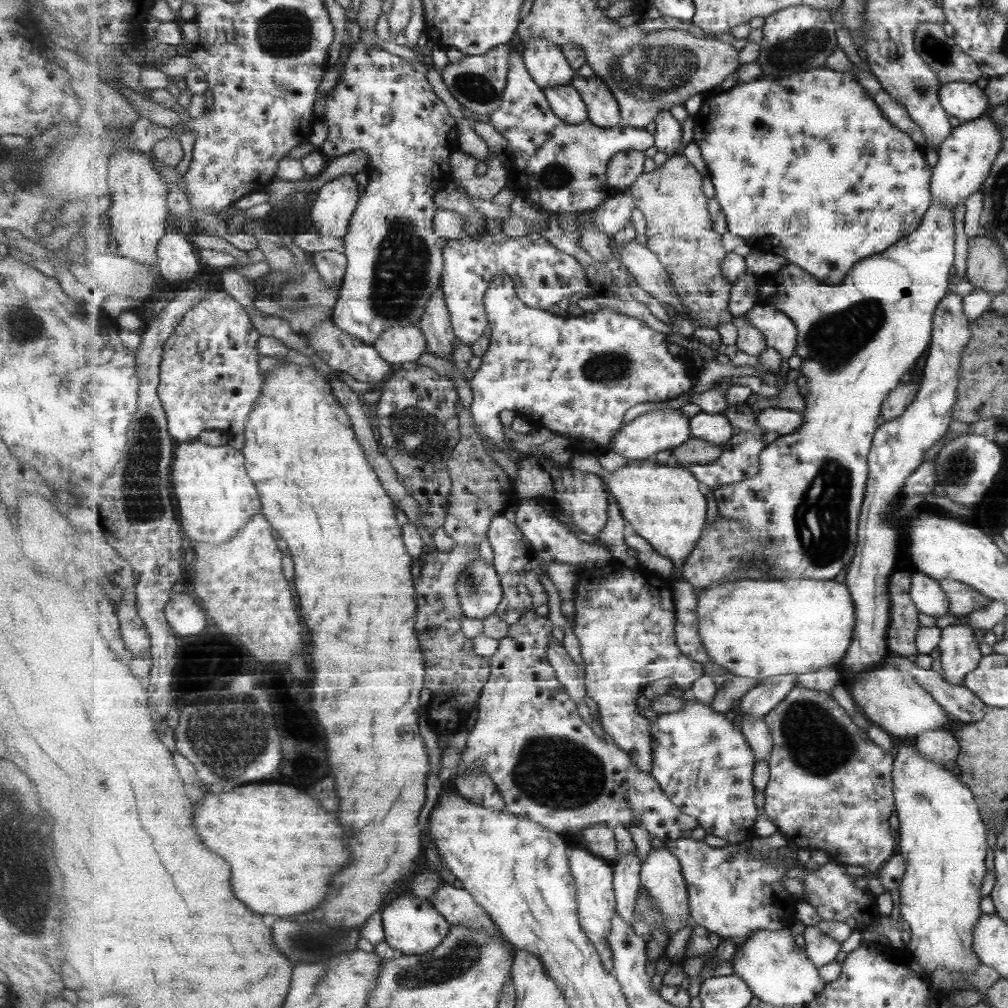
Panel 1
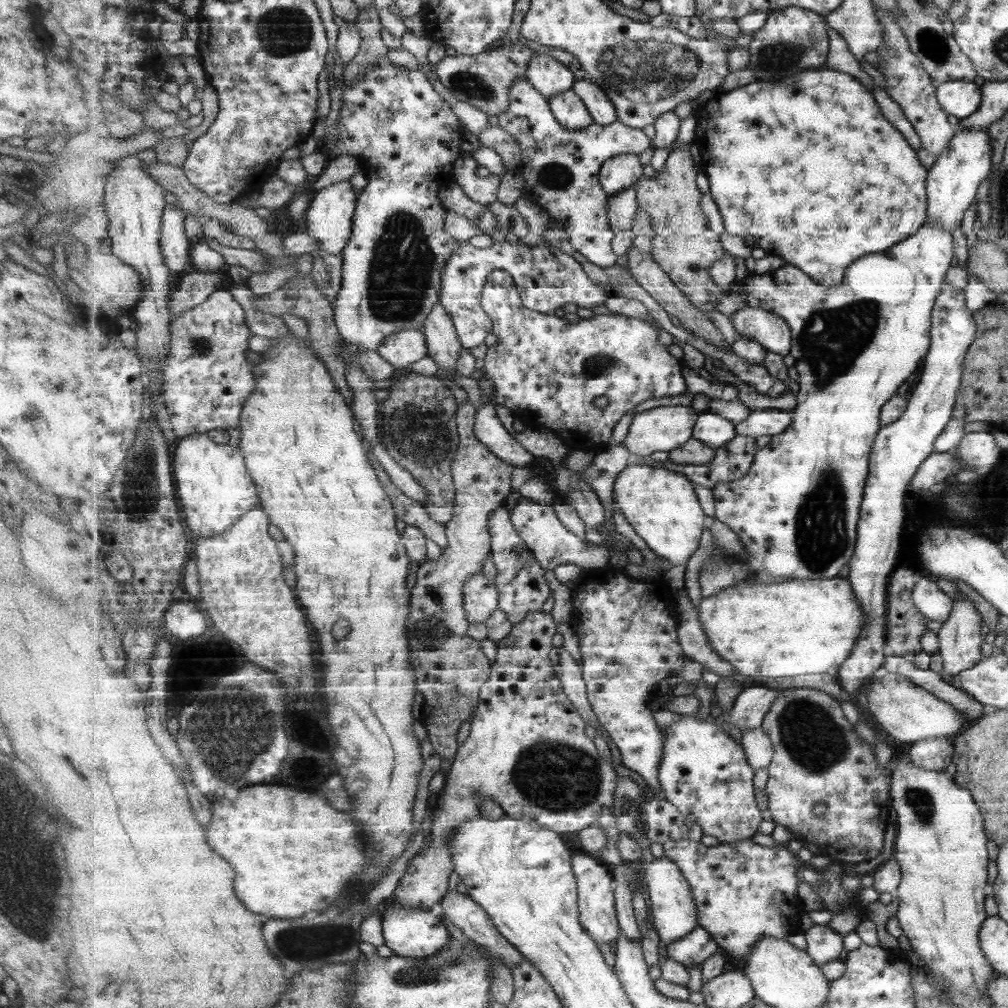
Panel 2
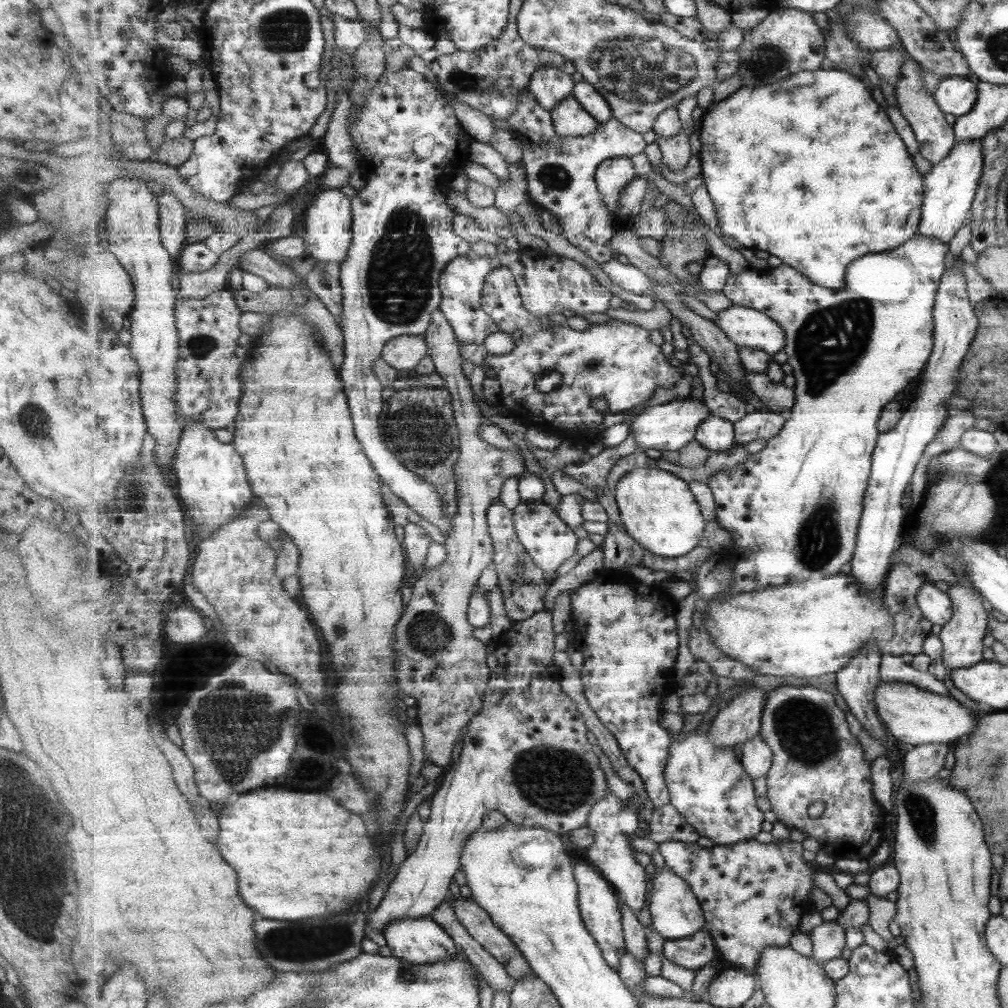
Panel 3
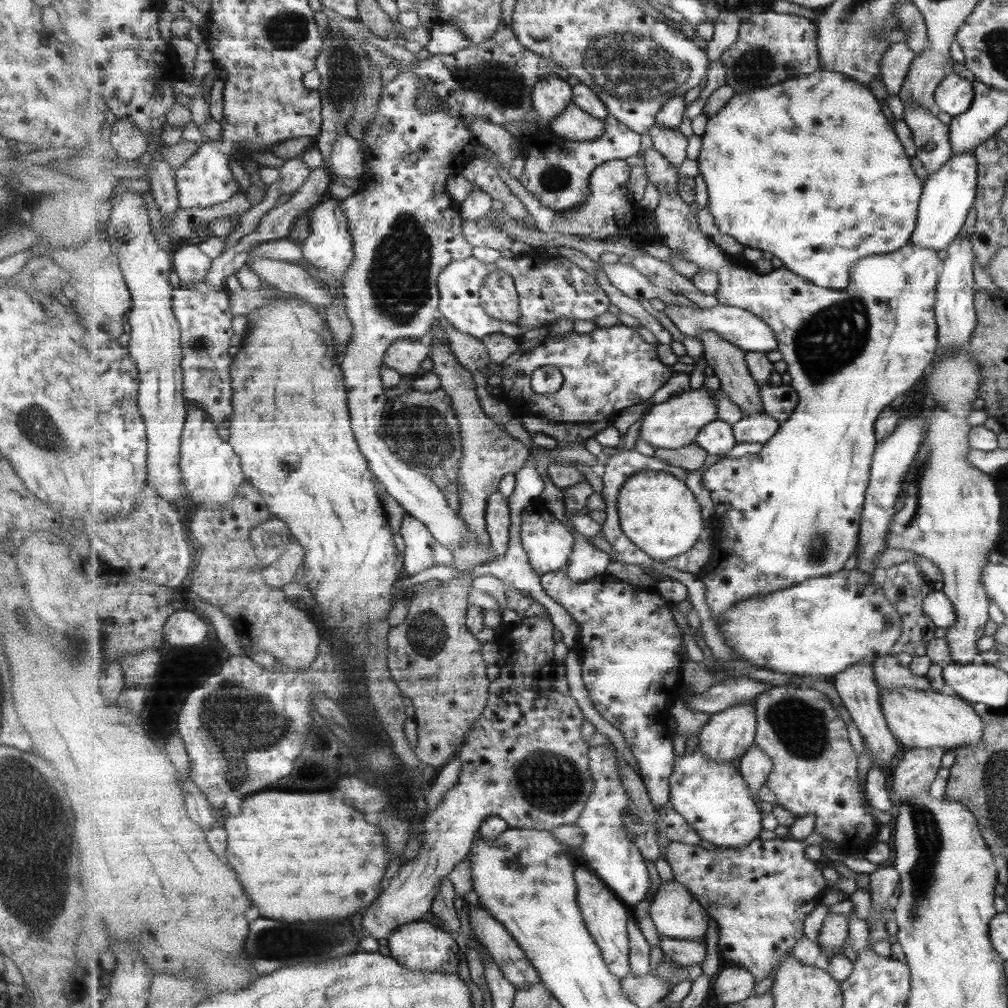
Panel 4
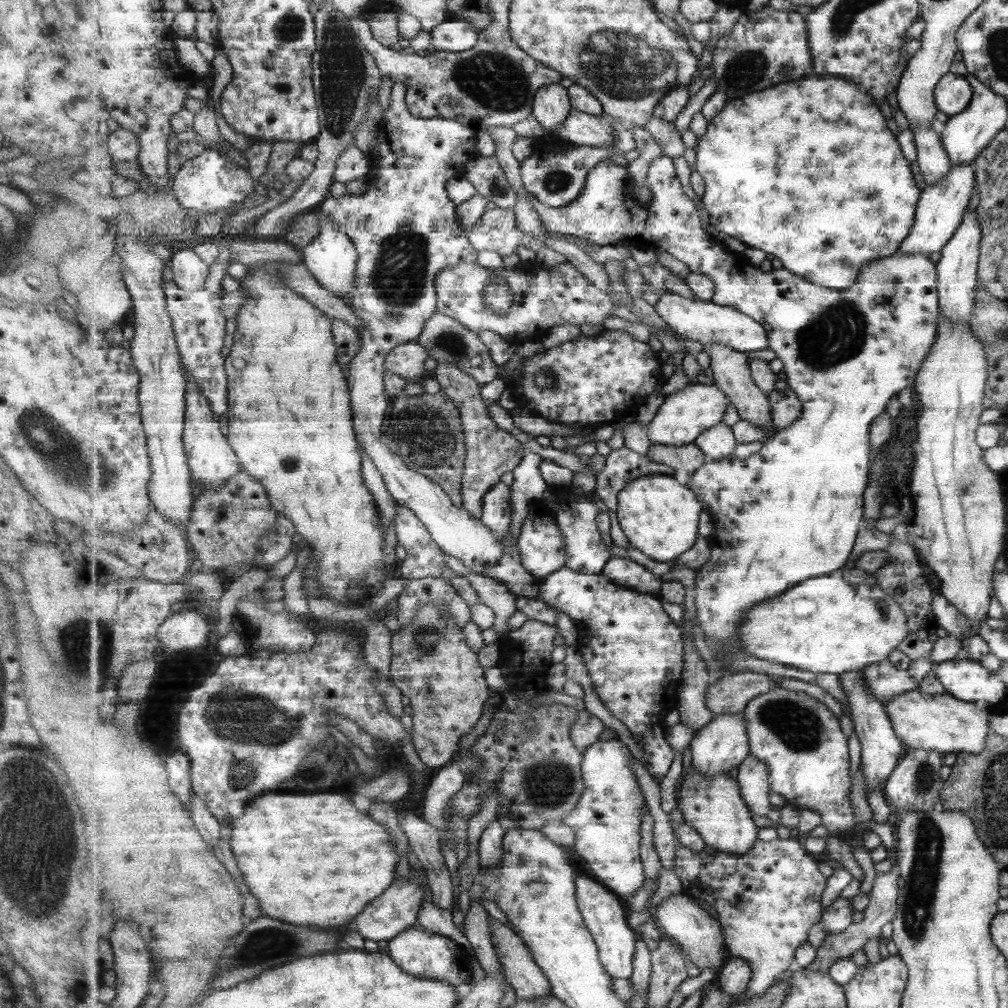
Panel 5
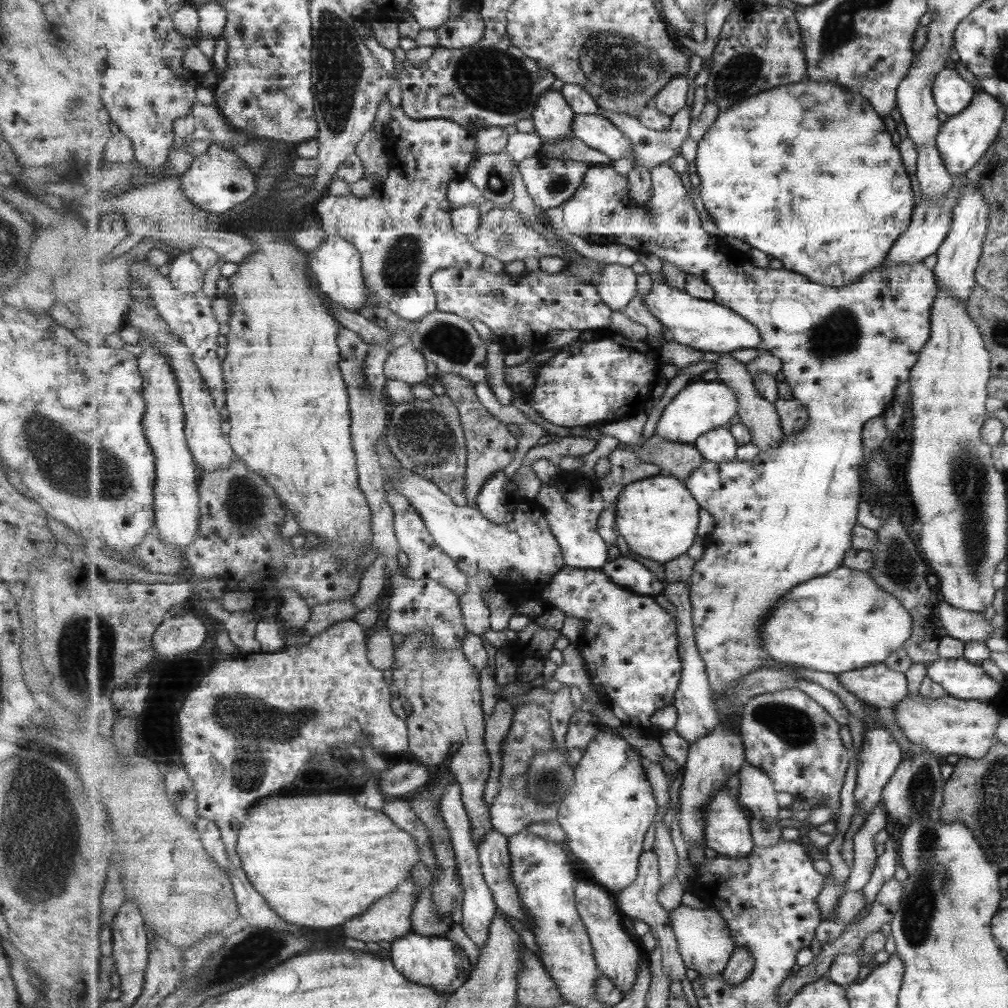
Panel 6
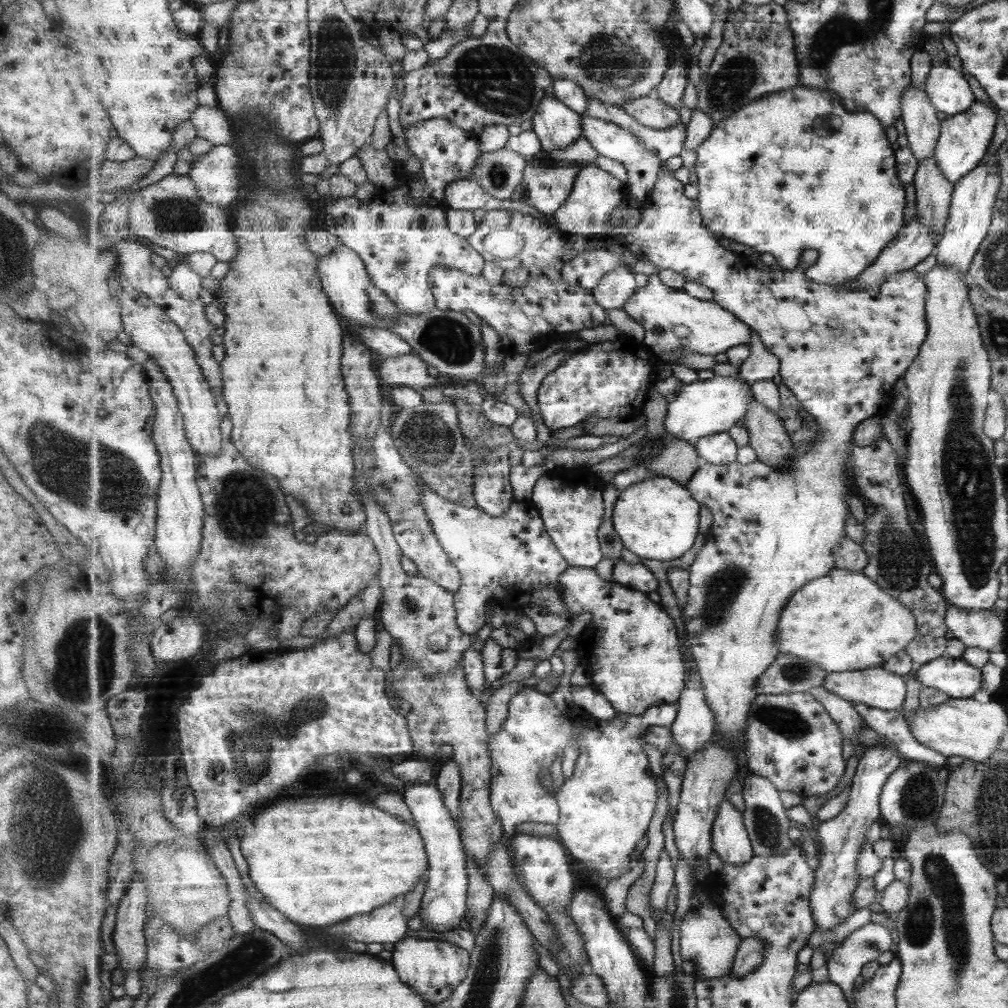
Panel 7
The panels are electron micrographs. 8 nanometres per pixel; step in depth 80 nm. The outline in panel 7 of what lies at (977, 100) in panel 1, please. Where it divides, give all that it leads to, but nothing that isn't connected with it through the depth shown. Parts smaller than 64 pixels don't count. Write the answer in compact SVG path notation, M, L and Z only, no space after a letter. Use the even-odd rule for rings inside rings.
M934 61L923 85L933 108L937 112L943 112L947 117L967 111L974 101L961 72L948 64Z

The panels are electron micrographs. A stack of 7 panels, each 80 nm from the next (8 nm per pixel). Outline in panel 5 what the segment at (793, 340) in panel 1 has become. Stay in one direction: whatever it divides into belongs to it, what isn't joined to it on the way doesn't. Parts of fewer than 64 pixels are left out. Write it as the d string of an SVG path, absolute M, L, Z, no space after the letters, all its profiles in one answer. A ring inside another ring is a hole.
M662 290L655 310L667 326L681 339L699 342L706 348L715 345L727 345L738 352L757 352L769 349L769 334L763 324L747 316L740 309L721 306L702 299L688 299L670 290Z

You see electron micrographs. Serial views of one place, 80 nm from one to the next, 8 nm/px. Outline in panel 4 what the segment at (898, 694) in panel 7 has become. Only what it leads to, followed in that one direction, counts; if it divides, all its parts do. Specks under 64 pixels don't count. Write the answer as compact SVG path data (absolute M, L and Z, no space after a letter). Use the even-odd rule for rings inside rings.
M893 654L883 656L874 662L874 673L880 690L893 690L894 688L929 689L930 684L923 676L915 676L908 669L899 665Z

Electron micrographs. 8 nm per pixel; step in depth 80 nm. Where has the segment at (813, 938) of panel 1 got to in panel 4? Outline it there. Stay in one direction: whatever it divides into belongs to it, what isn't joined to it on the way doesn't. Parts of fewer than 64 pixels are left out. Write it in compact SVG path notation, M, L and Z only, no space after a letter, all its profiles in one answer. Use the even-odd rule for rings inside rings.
M828 913L819 933L821 953L841 955L842 944L850 936L850 918L847 915Z

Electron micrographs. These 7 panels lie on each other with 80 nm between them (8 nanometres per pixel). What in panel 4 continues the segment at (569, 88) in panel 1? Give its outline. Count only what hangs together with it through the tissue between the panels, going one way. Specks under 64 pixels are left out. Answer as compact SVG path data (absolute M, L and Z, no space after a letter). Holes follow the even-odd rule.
M572 102L561 116L551 122L551 129L561 139L591 143L603 137L607 127L605 120L594 117Z

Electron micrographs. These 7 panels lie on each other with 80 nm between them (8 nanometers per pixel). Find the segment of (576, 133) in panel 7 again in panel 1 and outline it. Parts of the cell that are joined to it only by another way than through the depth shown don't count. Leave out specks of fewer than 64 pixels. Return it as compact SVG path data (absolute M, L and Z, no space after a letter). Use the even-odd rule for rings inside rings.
M544 37L525 41L524 61L533 80L544 90L562 84L572 84L576 69L569 64L563 47Z

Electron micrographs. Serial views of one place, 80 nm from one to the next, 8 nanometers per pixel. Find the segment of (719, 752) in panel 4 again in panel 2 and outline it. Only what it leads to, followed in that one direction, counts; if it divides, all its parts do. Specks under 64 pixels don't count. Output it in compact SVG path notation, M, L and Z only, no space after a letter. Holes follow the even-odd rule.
M763 684L747 686L736 697L727 721L737 726L742 734L750 728L759 728L777 697L777 691Z

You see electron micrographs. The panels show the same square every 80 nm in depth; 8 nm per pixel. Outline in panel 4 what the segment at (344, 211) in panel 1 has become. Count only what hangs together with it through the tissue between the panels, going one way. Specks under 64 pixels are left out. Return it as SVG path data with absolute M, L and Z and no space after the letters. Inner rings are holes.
M328 195L328 199L325 202L318 203L308 213L312 220L312 233L302 245L302 249L305 260L311 266L314 266L315 269L323 270L326 278L334 278L334 280L338 280L338 282L343 284L344 276L356 258L356 252L354 250L353 235L348 227L347 217L342 208L340 208L341 201L341 199L333 199L333 197Z

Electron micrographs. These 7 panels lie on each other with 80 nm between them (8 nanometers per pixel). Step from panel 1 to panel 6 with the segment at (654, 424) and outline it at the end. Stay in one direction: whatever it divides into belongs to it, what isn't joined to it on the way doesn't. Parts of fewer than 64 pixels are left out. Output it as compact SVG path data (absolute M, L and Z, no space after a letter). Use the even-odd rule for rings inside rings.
M719 380L689 382L664 408L655 432L667 440L695 445L697 439L708 432L731 426L729 423L733 417L737 417L740 410L737 397L735 391Z

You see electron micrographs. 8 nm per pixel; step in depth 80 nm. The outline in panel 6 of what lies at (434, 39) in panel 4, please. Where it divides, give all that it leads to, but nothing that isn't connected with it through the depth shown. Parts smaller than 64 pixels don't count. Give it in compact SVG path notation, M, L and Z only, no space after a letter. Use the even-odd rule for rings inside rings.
M466 12L438 28L440 44L445 48L465 48L483 40L486 20L480 12Z

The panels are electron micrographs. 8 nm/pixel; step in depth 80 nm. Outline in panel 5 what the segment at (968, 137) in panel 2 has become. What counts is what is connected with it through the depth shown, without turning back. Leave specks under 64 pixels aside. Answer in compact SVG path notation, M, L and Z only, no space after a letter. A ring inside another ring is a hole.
M964 162L964 164L950 167L949 172L940 182L925 186L917 201L916 222L912 224L908 236L901 242L897 251L905 254L927 255L931 252L940 252L963 220L967 202L973 192L974 175L971 163Z

